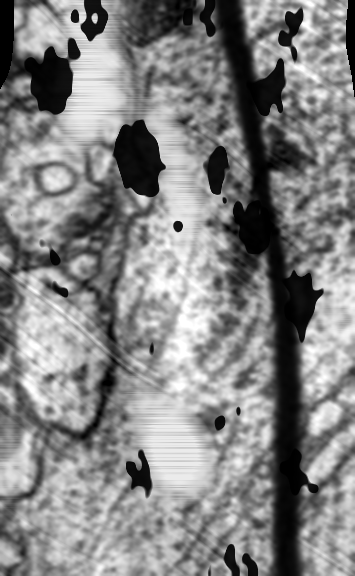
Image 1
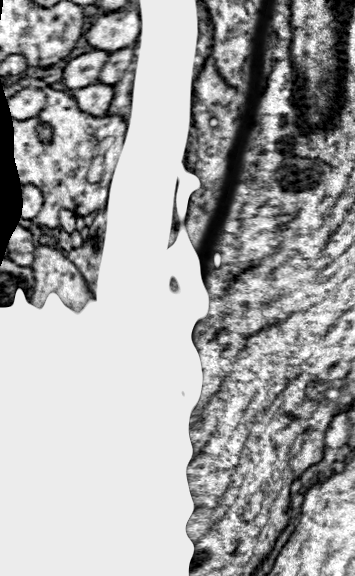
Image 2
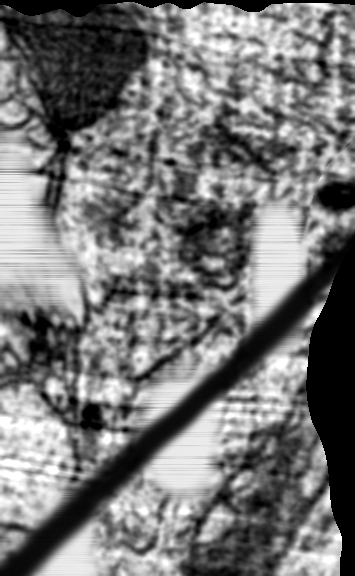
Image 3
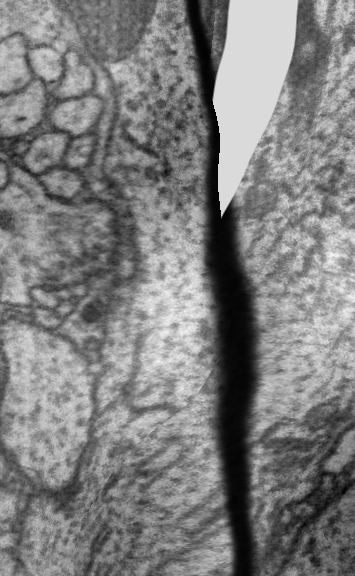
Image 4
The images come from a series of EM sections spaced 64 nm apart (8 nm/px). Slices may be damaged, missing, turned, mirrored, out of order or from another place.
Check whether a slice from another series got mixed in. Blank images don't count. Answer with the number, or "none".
none

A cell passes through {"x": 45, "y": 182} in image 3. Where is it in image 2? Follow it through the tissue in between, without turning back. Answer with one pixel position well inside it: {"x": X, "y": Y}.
{"x": 117, "y": 30}

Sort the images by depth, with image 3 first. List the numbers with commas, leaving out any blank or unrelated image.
3, 1, 4, 2

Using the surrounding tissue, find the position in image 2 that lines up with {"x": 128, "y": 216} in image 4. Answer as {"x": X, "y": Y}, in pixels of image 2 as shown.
{"x": 192, "y": 149}

